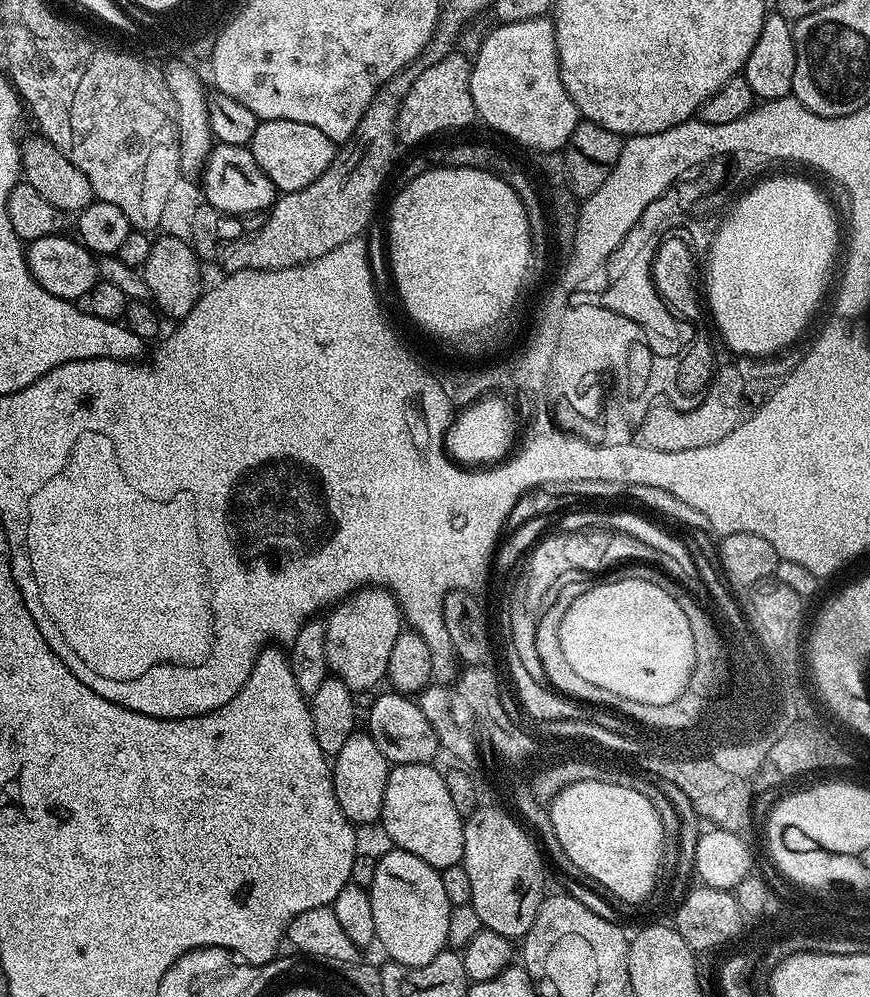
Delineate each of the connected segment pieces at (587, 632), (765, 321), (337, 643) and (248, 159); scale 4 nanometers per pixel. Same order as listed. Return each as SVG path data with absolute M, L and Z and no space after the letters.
M604 580L576 596L562 612L560 627L562 653L570 667L586 682L592 682L611 693L639 704L662 706L674 702L689 690L692 668L695 665L694 639L690 623L682 614L676 597L654 582Z
M778 179L773 185L772 181L760 182L762 188L750 194L724 226L708 264L712 304L718 316L713 322L715 329L726 335L731 345L758 355L769 348L786 346L796 335L821 294L824 272L828 272L828 260L832 260L832 216L828 216L828 208L816 192L794 180Z
M376 588L361 590L345 602L335 605L327 613L324 629L326 630L324 645L329 673L335 679L342 681L353 694L361 694L360 692L374 687L379 680L383 681L387 677L390 653L393 651L394 642L397 642L402 633L402 613L395 597L390 592Z
M217 143L204 164L203 176L203 199L226 214L234 214L241 218L248 218L251 212L264 214L278 199L275 186L270 182L270 178L266 178L262 166L258 166L251 147L243 144Z

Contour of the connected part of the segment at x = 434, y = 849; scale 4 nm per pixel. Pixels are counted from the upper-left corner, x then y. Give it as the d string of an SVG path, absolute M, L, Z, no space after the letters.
M398 764L389 771L379 823L395 847L422 858L431 868L449 868L464 858L464 821L454 810L441 769L432 764Z

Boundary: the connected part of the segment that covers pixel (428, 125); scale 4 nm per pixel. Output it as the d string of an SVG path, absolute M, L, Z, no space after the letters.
M449 54L434 62L430 70L422 70L422 74L414 78L414 86L410 86L410 94L406 94L396 119L396 139L401 145L416 144L435 132L464 128L471 120L477 119L474 98L470 94L472 60L456 55Z

